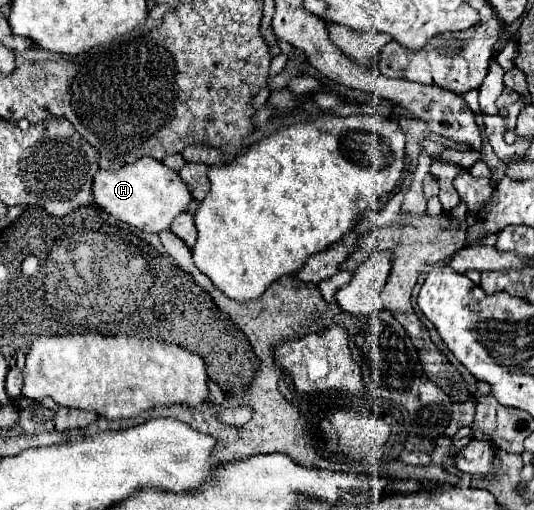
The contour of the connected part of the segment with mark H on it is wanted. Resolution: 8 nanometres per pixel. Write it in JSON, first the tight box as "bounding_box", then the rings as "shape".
{"bounding_box":[92,158,192,232],"shape":[[[140,158],[134,164],[126,164],[120,170],[98,170],[92,182],[94,202],[110,216],[134,226],[142,232],[162,232],[172,220],[186,210],[192,196],[178,172],[170,170],[158,160]]]}

